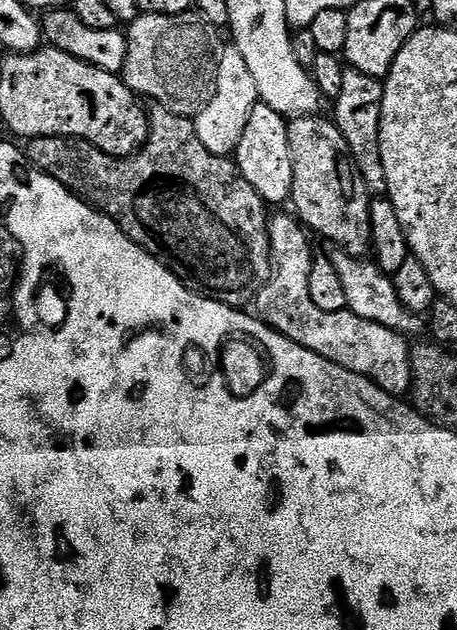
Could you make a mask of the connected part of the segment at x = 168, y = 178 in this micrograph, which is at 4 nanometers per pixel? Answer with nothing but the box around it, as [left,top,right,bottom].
[26,105,272,308]

